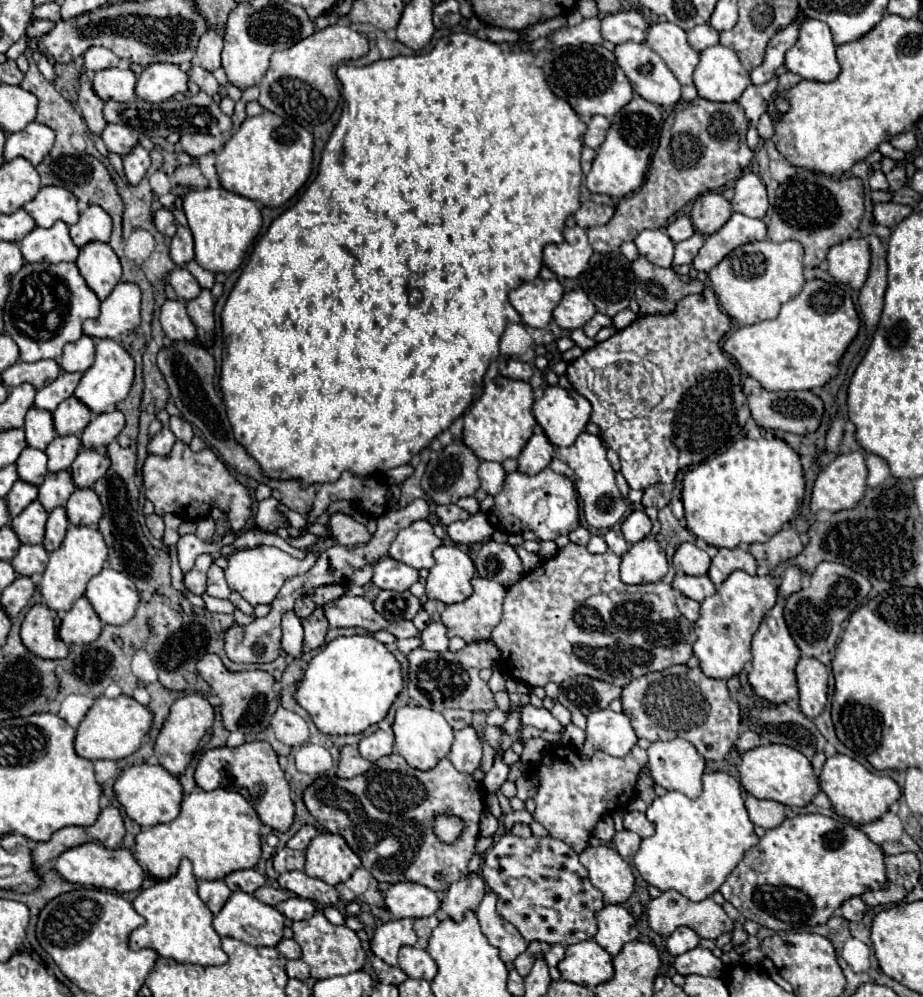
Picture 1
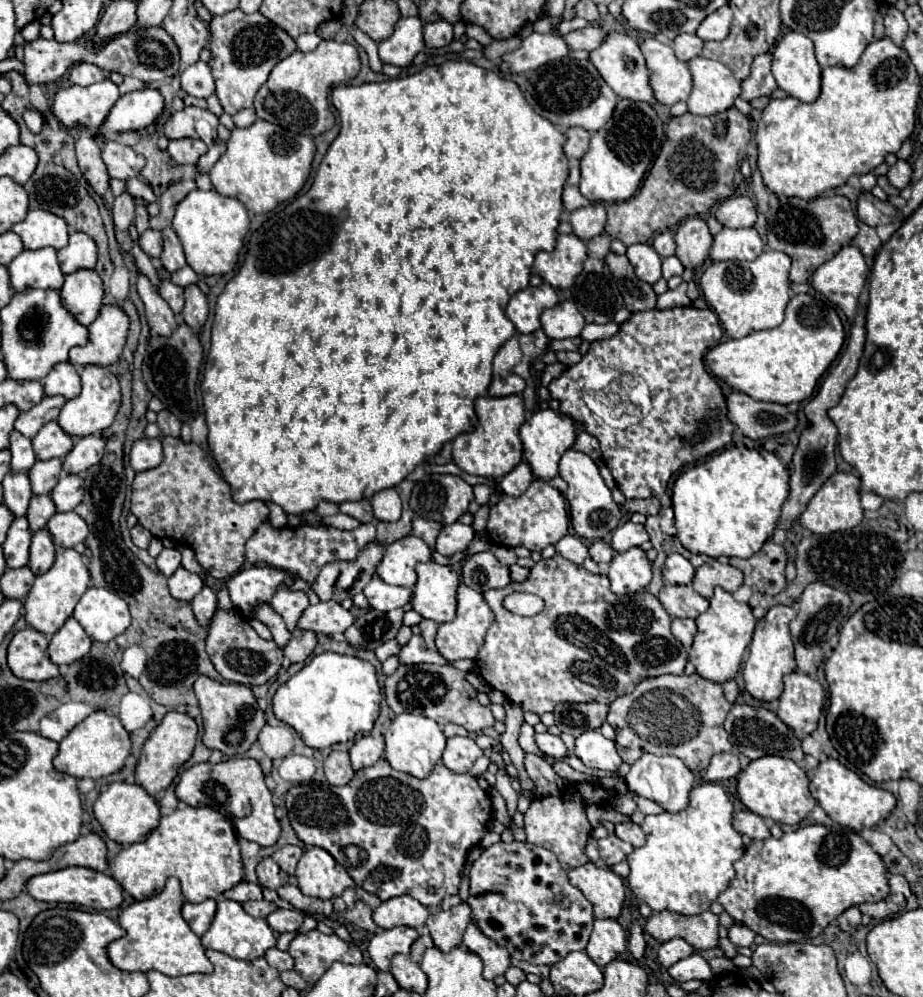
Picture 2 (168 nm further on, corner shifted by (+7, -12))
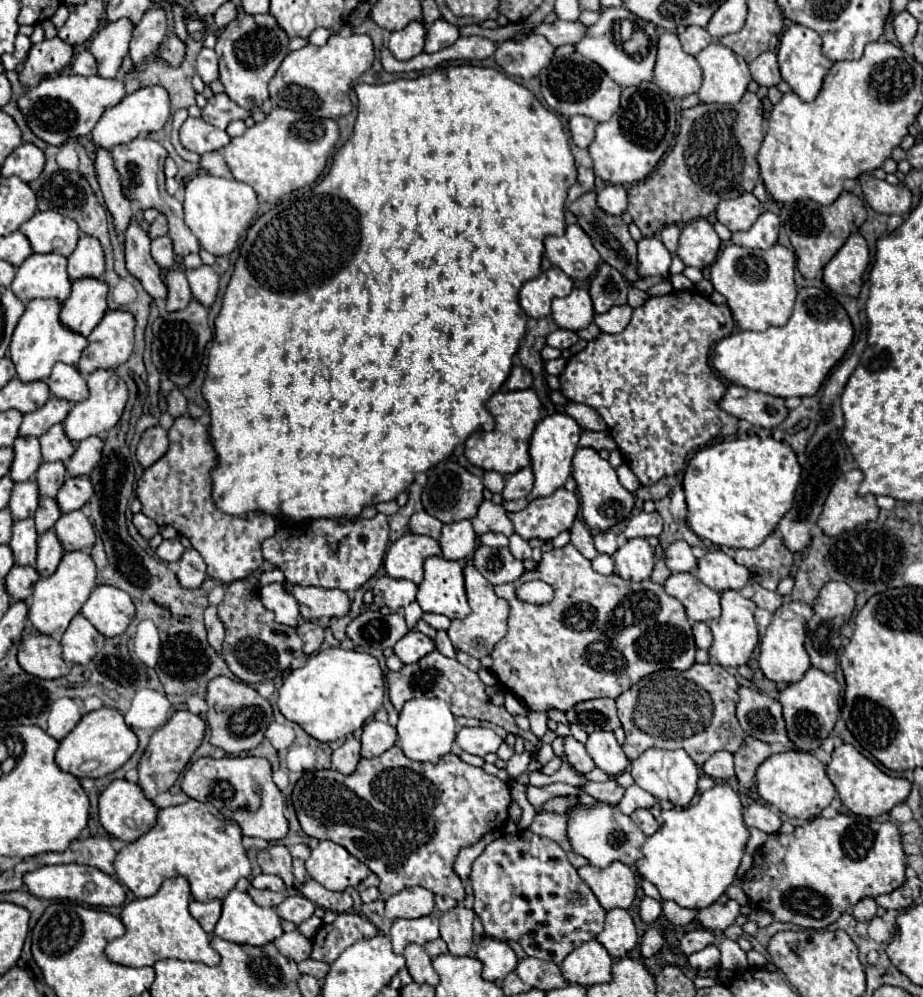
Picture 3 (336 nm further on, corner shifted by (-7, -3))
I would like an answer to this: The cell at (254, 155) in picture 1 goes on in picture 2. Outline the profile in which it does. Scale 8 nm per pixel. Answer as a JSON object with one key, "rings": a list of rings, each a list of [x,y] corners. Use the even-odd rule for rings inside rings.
{"rings":[[[257,120],[249,128],[235,128],[227,140],[227,152],[215,162],[209,176],[221,196],[233,196],[245,204],[251,214],[265,214],[281,202],[291,200],[305,186],[315,144],[311,138],[293,134],[281,126]]]}

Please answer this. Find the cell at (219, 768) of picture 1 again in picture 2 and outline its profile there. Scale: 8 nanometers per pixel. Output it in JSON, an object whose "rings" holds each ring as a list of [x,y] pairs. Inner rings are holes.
{"rings":[[[229,758],[219,764],[195,764],[181,774],[175,794],[189,806],[209,806],[213,810],[225,812],[235,820],[237,834],[245,840],[257,842],[259,846],[273,846],[281,836],[273,794],[265,784],[265,774],[259,762],[253,758]]]}

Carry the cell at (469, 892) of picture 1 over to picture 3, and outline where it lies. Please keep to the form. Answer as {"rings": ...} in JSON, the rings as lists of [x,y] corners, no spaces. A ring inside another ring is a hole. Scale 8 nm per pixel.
{"rings":[[[463,905],[439,913],[441,939],[447,943],[449,953],[455,957],[465,957],[473,949],[473,909]]]}

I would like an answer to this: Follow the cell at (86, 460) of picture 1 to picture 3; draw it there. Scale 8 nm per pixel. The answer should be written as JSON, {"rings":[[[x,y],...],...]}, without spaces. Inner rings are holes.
{"rings":[[[67,477],[63,487],[59,489],[55,501],[61,509],[61,513],[77,511],[81,509],[93,495],[93,485],[85,477]]]}

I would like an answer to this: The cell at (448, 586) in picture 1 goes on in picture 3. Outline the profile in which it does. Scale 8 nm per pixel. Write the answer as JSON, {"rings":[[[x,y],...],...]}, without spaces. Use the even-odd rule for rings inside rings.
{"rings":[[[429,557],[423,565],[425,579],[417,591],[417,603],[425,613],[439,613],[449,619],[463,619],[471,613],[459,561]]]}

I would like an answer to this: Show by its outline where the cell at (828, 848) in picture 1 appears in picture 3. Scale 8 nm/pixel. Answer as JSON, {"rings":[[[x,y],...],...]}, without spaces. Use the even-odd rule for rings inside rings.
{"rings":[[[839,813],[835,819],[815,817],[795,827],[789,835],[769,835],[767,843],[757,849],[753,867],[741,883],[751,905],[769,911],[775,921],[795,923],[803,929],[825,929],[863,897],[877,897],[899,889],[905,883],[905,867],[907,855],[903,853],[901,833],[895,823],[877,823],[867,817]]]}

